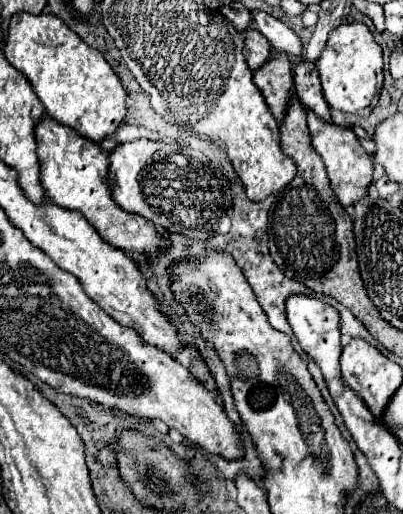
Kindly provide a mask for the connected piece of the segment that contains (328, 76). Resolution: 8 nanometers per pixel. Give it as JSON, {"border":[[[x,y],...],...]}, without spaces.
{"border":[[[364,23],[340,25],[332,29],[326,49],[320,55],[316,67],[322,83],[322,93],[330,109],[338,109],[344,113],[360,113],[372,103],[378,91],[376,85],[378,75],[382,73],[382,49]]]}

